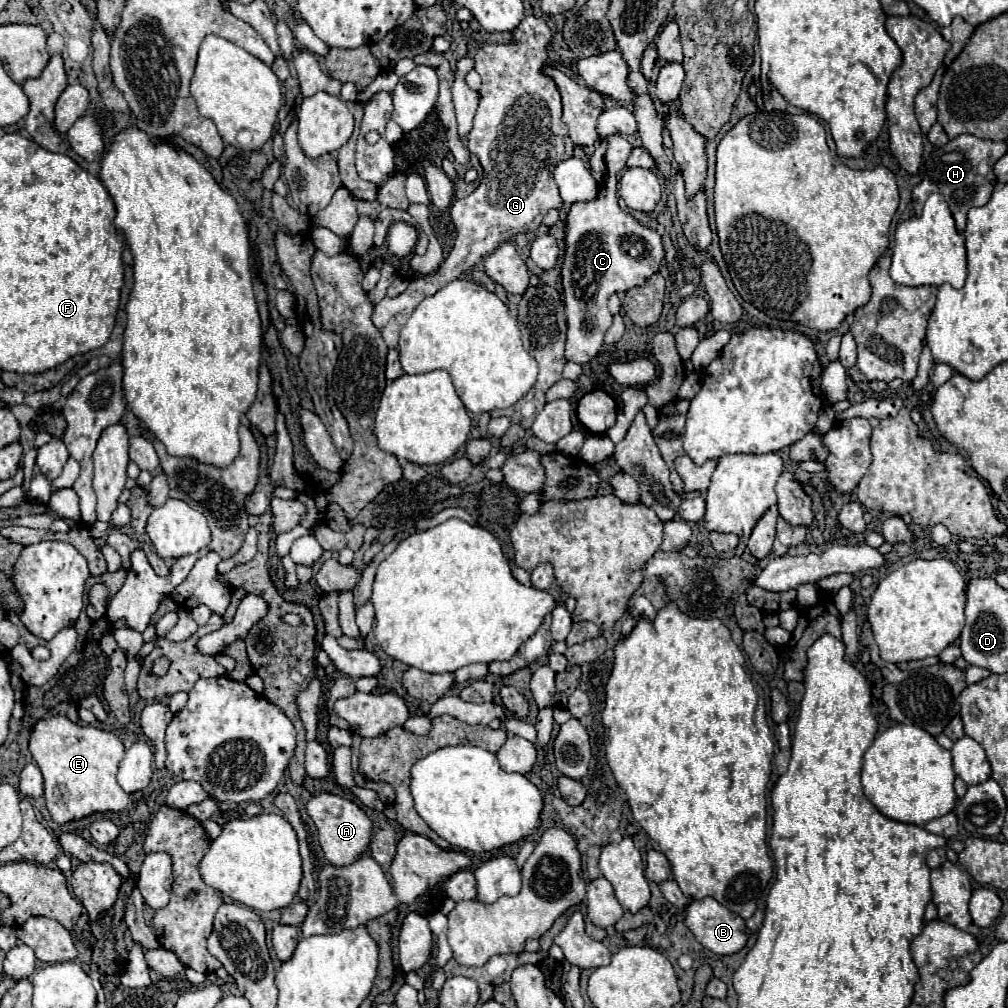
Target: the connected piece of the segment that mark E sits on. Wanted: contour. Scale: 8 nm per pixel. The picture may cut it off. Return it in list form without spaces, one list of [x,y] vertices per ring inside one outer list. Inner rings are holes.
[[[51,716],[33,726],[29,750],[43,772],[47,810],[57,824],[81,820],[95,812],[121,812],[127,808],[129,796],[115,780],[125,748],[113,732],[79,726],[65,716]]]

